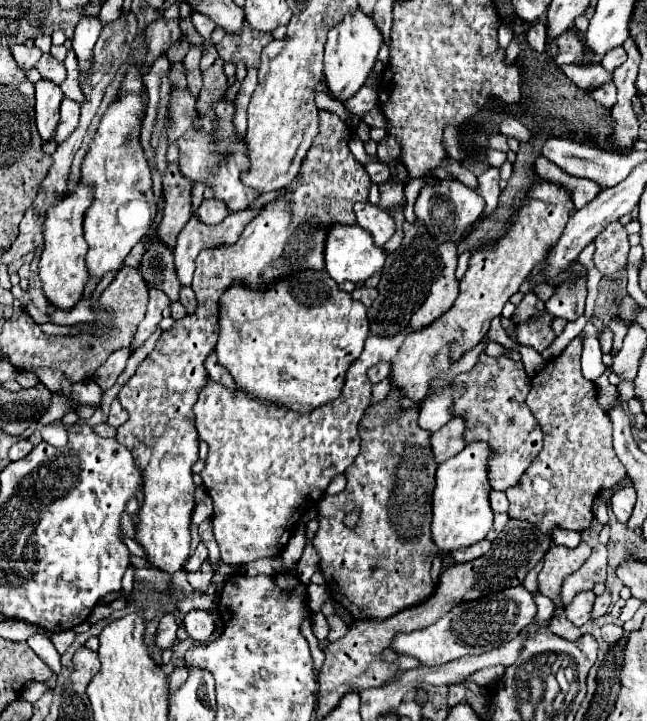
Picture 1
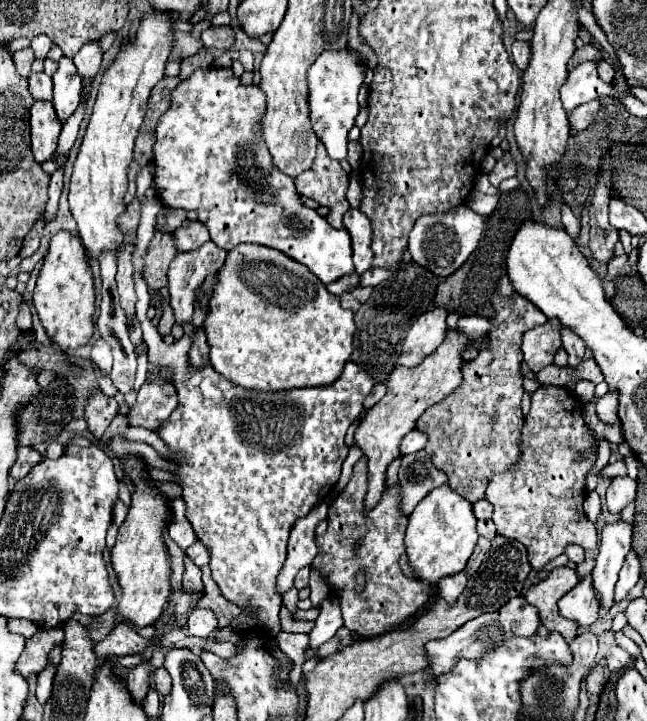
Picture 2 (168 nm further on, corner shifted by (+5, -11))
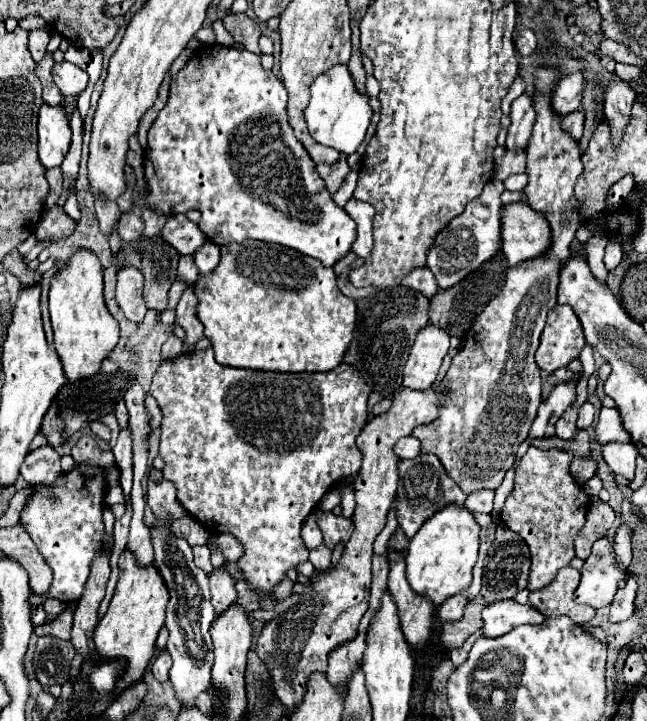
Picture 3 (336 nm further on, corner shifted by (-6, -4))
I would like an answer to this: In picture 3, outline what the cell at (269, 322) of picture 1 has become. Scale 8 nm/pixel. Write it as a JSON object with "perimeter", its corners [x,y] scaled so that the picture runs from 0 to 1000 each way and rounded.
{"perimeter":[[[389,331],[346,340],[340,343],[340,354],[334,376],[306,384],[300,393],[306,442],[315,448],[315,465],[328,473],[337,503],[430,517],[501,517],[529,503],[550,456],[550,417],[522,401],[513,370],[501,370],[495,362],[454,345]]]}

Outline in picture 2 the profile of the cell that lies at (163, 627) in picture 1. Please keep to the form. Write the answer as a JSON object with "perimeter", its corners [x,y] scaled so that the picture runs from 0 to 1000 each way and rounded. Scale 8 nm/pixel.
{"perimeter":[[[230,918],[215,921],[212,926],[206,926],[196,935],[193,946],[196,946],[196,957],[206,968],[206,974],[212,974],[212,976],[224,974],[224,965],[230,960],[230,938],[233,938],[233,921]]]}

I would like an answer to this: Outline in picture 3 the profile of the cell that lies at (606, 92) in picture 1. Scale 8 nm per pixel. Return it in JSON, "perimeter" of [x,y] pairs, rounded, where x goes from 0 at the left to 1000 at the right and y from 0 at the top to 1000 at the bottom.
{"perimeter":[[[893,151],[881,160],[872,162],[872,179],[881,182],[881,187],[893,196],[900,190],[900,182],[903,182],[903,151]]]}

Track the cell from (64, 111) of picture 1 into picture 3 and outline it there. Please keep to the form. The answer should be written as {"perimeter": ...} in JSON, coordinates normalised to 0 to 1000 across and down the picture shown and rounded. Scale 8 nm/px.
{"perimeter":[[[99,85],[93,90],[87,87],[83,90],[83,115],[90,118],[90,123],[96,126],[99,135],[121,137],[124,129],[136,118],[136,101],[130,96],[124,96],[121,90],[111,90],[105,85]]]}

